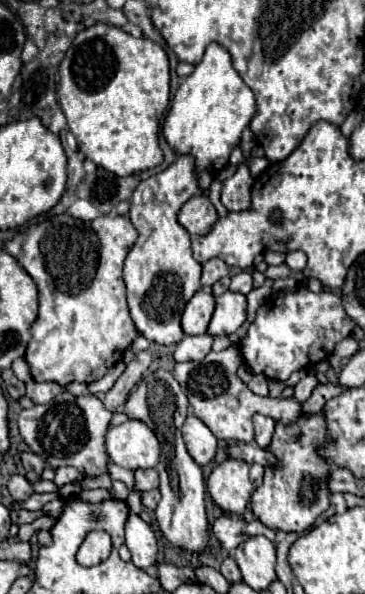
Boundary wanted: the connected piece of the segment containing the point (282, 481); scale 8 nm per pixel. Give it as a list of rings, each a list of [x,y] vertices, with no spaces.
[[[303,414],[295,424],[275,426],[269,450],[277,454],[279,464],[265,468],[265,480],[251,496],[251,510],[267,528],[283,532],[305,532],[317,520],[317,516],[329,508],[329,464],[323,458],[317,462],[313,456],[309,456],[315,454],[317,446],[325,444],[325,432],[323,414]]]

